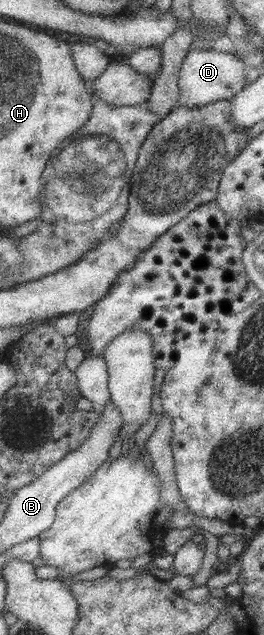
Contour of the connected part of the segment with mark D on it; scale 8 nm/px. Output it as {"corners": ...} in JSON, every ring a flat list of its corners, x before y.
{"corners":[[192,49,186,53,177,74,178,100,172,109,178,107,197,107,209,102,222,99,230,99,240,92,247,82,244,62,226,52,218,52,214,49]]}

